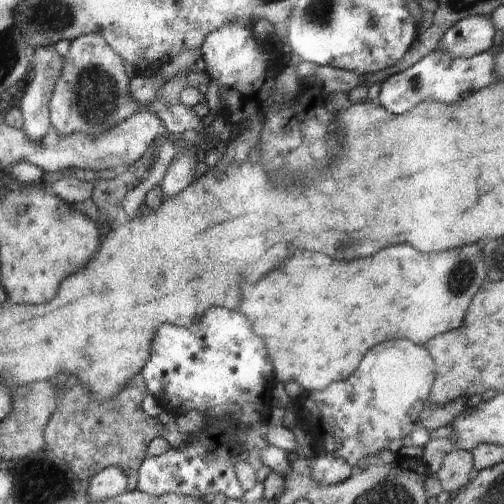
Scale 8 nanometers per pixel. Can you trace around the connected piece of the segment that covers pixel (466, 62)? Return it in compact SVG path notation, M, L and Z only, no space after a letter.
M438 47L416 64L384 80L376 100L396 114L404 114L420 103L458 104L466 96L482 91L502 79L497 75L496 64L495 56L489 51L468 58L451 57L450 53Z

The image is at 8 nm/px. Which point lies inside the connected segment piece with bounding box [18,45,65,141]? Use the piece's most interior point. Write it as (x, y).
(34, 99)

